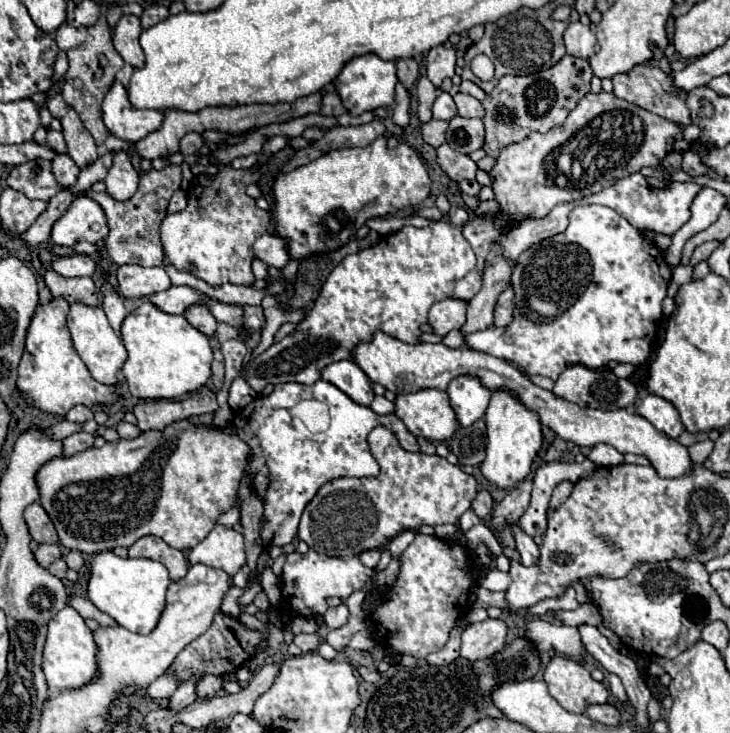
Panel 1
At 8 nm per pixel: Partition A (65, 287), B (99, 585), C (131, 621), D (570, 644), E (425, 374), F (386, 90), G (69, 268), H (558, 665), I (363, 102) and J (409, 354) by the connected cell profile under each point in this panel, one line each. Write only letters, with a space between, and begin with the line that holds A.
A
B C
D
E J
F I
G
H

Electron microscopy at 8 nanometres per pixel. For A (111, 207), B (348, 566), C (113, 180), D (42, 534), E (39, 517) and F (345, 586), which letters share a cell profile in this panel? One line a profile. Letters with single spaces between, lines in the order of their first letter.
A
B F
C
D E

